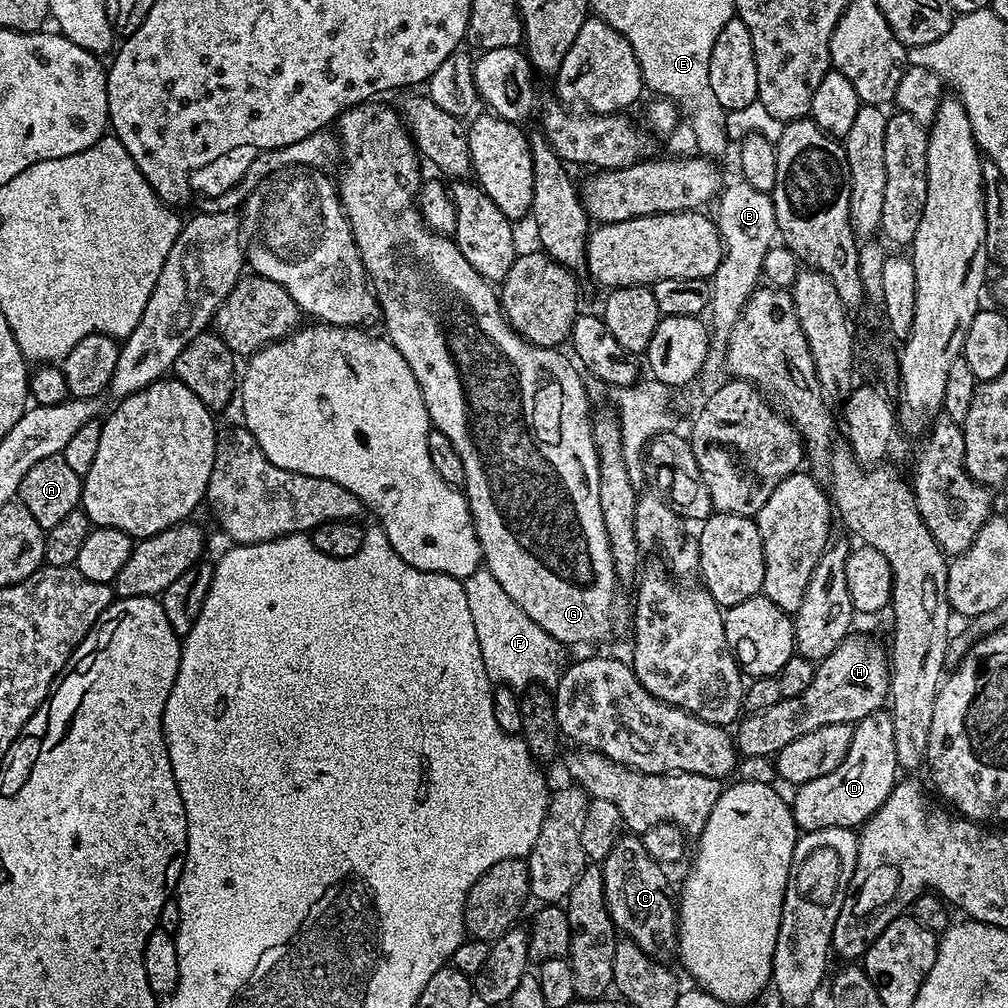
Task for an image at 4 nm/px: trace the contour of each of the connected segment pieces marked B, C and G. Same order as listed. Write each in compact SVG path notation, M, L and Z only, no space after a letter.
M736 178L736 181L723 187L717 206L718 214L715 213L714 219L723 242L724 254L710 280L712 301L708 318L715 339L717 336L722 342L727 339L729 330L734 327L746 302L759 285L763 261L774 246L778 230L771 195L754 189L743 178Z
M624 834L602 862L604 897L617 933L634 941L646 954L668 958L678 948L678 904L665 869L646 854L643 839Z
M365 102L362 104L355 104L352 108L347 108L338 119L335 121L334 128L338 133L338 144L342 149L342 156L344 152L344 160L348 165L344 168L344 173L341 174L340 180L338 179L338 195L340 197L340 205L344 207L344 217L348 220L349 226L352 227L352 237L354 242L358 246L360 251L360 257L364 263L364 269L368 272L368 283L371 291L375 293L376 303L378 305L379 315L384 316L384 328L386 331L386 338L392 345L398 350L398 354L402 354L402 358L406 358L406 366L410 366L410 370L414 370L414 378L418 378L418 386L422 390L422 398L426 402L426 410L428 411L428 418L431 427L435 431L446 434L446 438L450 438L450 442L454 442L454 450L458 450L458 458L462 458L462 470L464 471L464 482L462 491L465 496L468 497L468 509L472 512L472 520L476 524L476 533L478 534L478 542L480 543L480 554L482 557L482 564L490 574L497 579L497 582L502 589L506 590L510 598L517 603L517 606L526 612L530 618L546 630L547 634L550 634L557 640L558 643L563 646L570 646L570 644L580 644L583 640L604 640L612 632L612 619L616 616L616 588L618 589L618 581L616 579L616 571L614 570L614 558L610 554L610 540L606 538L606 522L602 522L602 506L598 503L598 478L600 477L600 459L596 453L596 447L594 446L594 438L592 437L592 422L593 417L588 416L588 401L590 401L590 395L585 388L585 377L582 375L581 369L577 367L575 363L567 355L563 356L563 351L554 348L539 348L534 346L528 340L523 340L519 334L516 333L513 328L510 327L508 321L505 320L503 312L500 310L500 297L497 289L493 287L489 281L483 280L478 274L478 270L474 270L474 266L470 266L470 262L466 262L466 258L458 250L455 239L449 238L447 235L439 232L432 231L424 222L423 216L414 207L418 200L418 193L422 187L422 179L420 180L420 164L422 165L421 157L418 155L417 147L413 143L413 137L410 135L409 130L402 123L401 113L397 111L395 107L387 108L384 104L376 104L380 102Z

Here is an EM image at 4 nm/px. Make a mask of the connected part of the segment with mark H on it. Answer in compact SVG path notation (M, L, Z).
M850 634L829 656L816 664L814 682L801 696L782 698L770 710L745 715L735 725L734 739L741 757L771 756L781 752L794 738L818 730L818 726L851 724L855 726L866 714L885 707L888 700L890 656L868 636Z

